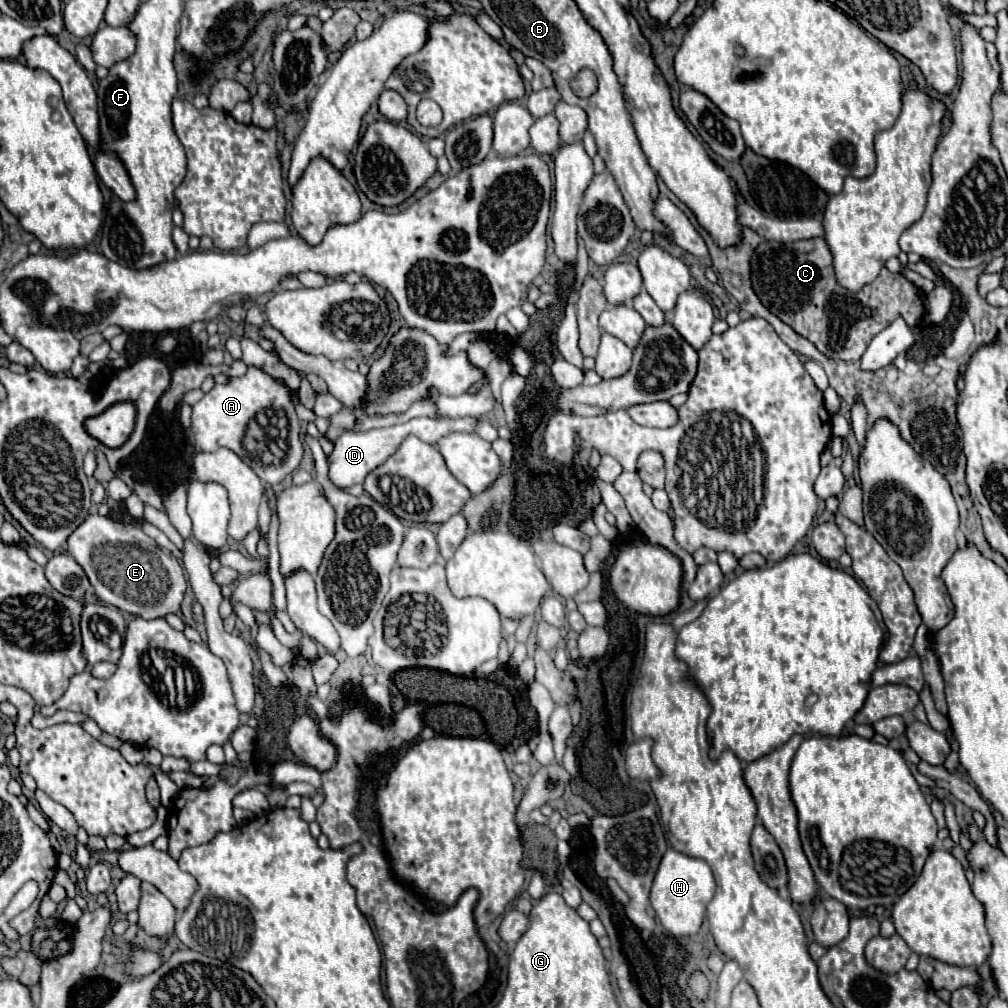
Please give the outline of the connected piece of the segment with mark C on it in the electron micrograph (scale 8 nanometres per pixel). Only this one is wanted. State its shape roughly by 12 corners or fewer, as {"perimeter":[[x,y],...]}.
{"perimeter":[[822,237],[764,241],[762,305],[826,357],[856,363],[918,287],[836,283]]}

